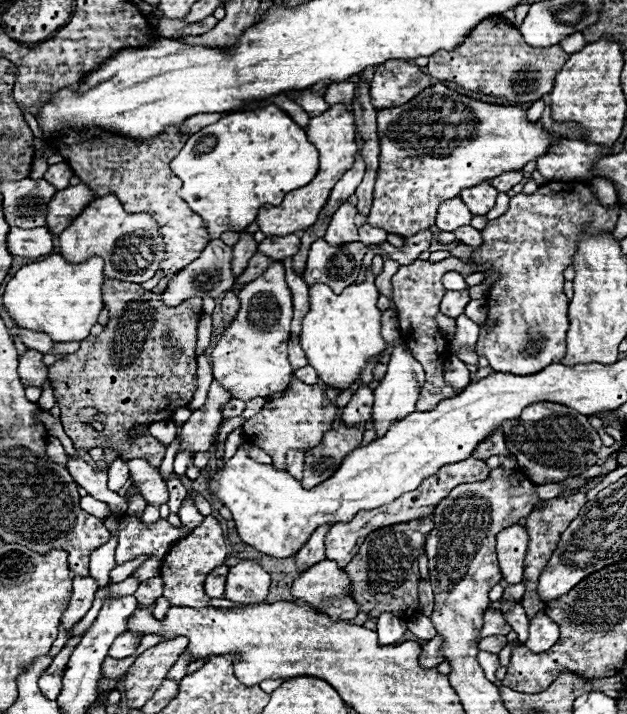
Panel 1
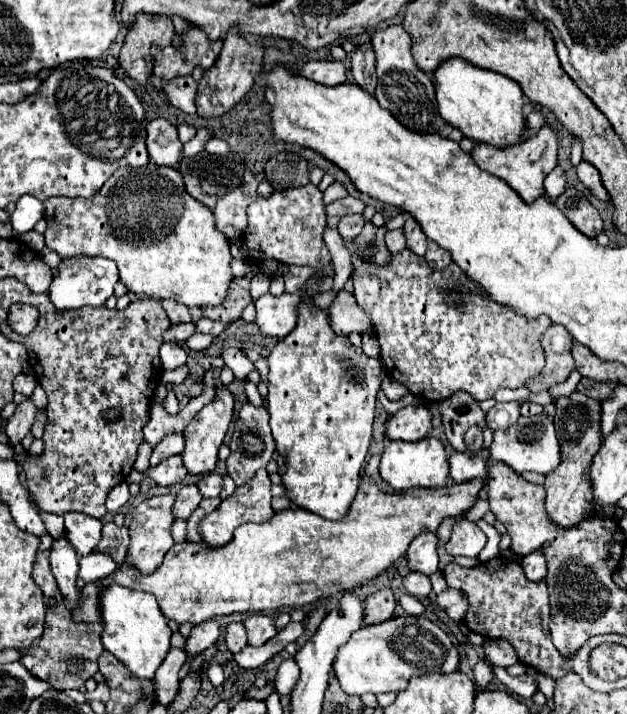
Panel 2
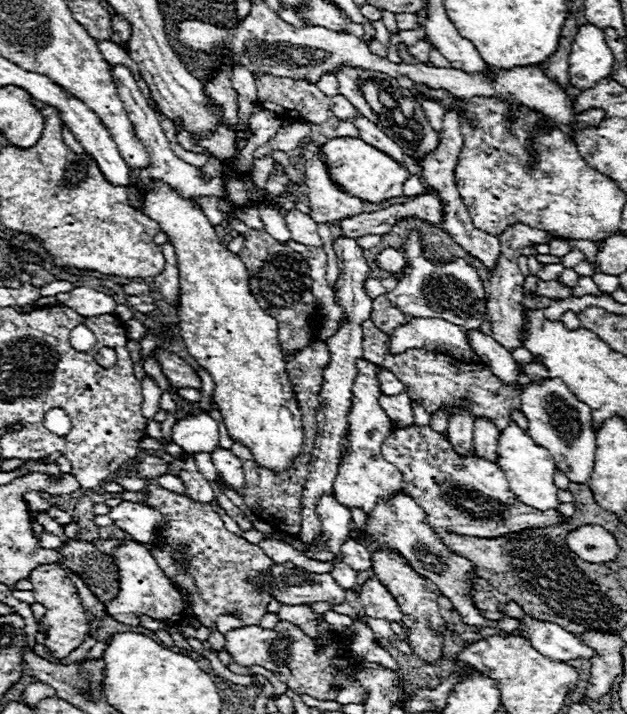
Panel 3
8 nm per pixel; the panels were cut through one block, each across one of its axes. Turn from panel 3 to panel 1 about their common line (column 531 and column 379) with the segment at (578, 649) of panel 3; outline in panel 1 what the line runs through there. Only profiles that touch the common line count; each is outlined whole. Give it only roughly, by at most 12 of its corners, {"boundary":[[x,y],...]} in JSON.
{"boundary":[[384,612],[376,620],[380,644],[396,644],[406,620]]}

